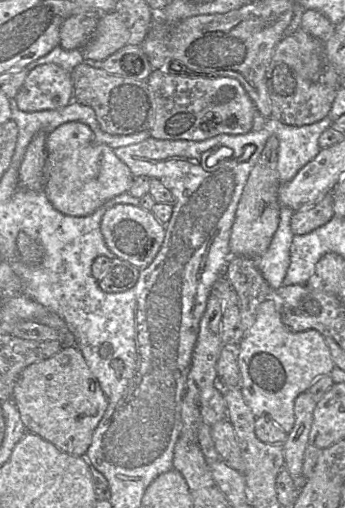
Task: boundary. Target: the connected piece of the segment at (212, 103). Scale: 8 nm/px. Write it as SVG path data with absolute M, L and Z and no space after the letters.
M154 69L147 79L155 112L149 133L159 140L203 141L218 134L241 135L252 130L256 106L232 77L190 76Z

